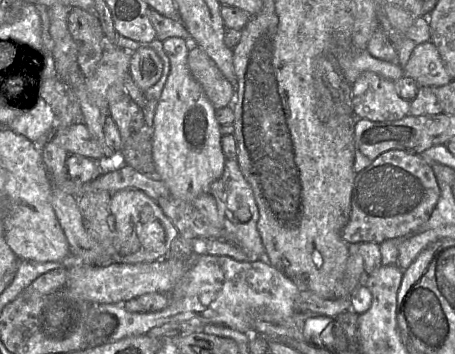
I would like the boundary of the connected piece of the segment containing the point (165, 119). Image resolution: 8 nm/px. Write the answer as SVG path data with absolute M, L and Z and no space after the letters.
M178 37L167 38L162 43L171 68L153 120L152 156L155 175L166 185L174 197L193 202L200 194L209 192L210 185L223 174L226 158L221 146L220 124L215 118L215 108L188 67L187 57L192 43Z

